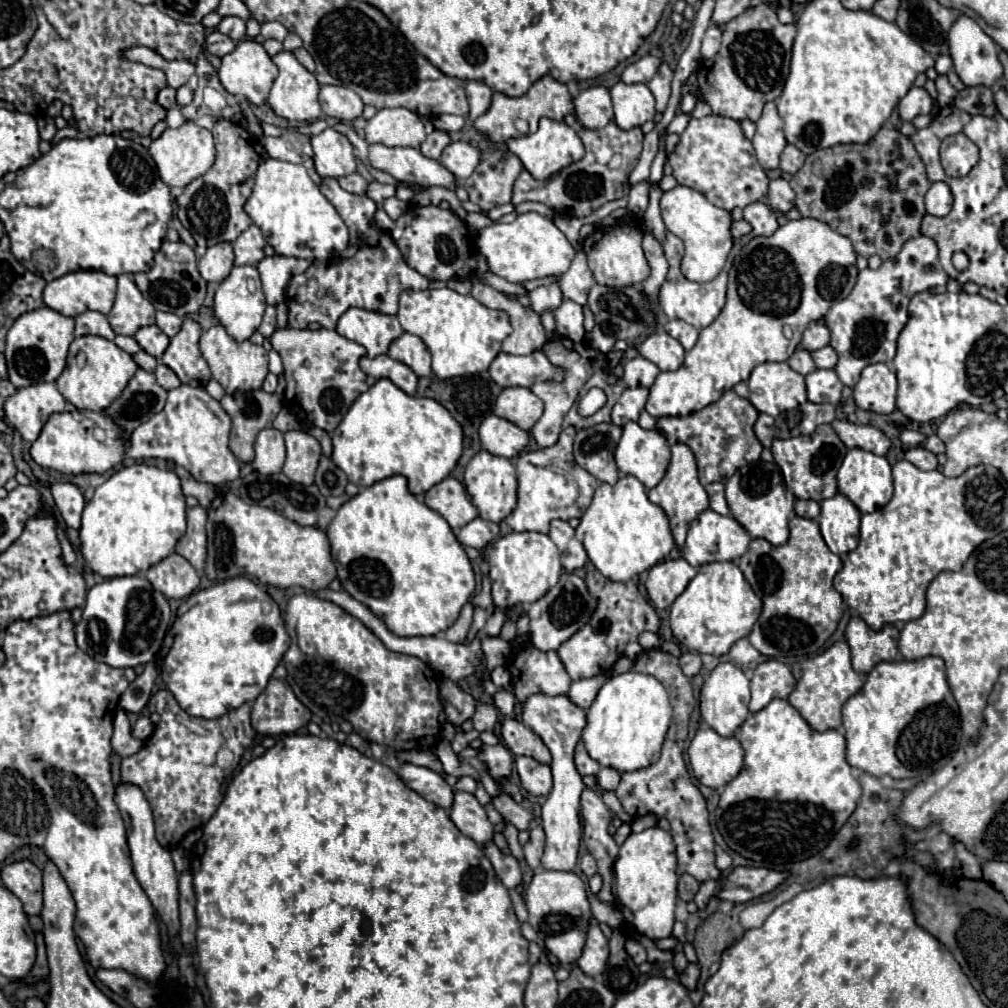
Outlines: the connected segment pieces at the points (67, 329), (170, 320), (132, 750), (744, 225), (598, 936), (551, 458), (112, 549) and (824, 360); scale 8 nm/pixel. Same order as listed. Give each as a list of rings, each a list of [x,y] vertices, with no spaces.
[[[41,307],[35,311],[29,311],[27,315],[21,315],[7,333],[7,369],[9,369],[9,381],[21,389],[29,387],[41,381],[57,381],[57,377],[65,369],[67,351],[73,337],[75,321],[71,317],[65,317],[57,311],[51,311],[49,307]]]
[[[157,313],[157,327],[167,335],[167,337],[173,337],[179,333],[181,329],[181,323],[183,319],[177,317],[177,315],[171,315],[171,313]]]
[[[121,709],[117,711],[113,727],[115,727],[115,731],[111,737],[111,745],[113,745],[115,753],[119,753],[121,757],[131,757],[143,747],[143,741],[135,739],[131,735],[131,723],[129,723],[129,717],[125,715],[125,711],[121,711]]]
[[[733,219],[733,223],[731,223],[731,235],[735,239],[741,239],[743,235],[749,235],[751,231],[753,229],[751,229],[751,225],[745,219]]]
[[[591,917],[589,921],[589,931],[587,931],[587,941],[583,947],[583,953],[577,961],[577,965],[587,971],[587,975],[595,977],[603,973],[603,967],[607,965],[607,955],[609,955],[609,945],[605,935],[599,929],[599,921]]]
[[[567,427],[563,433],[563,439],[559,439],[559,447],[551,447],[551,451],[545,449],[537,449],[537,451],[523,451],[517,459],[517,507],[507,515],[507,525],[513,531],[539,531],[539,533],[547,533],[549,531],[549,523],[553,519],[571,519],[571,517],[579,517],[579,503],[575,503],[575,499],[579,499],[579,487],[575,487],[575,479],[571,479],[571,471],[575,471],[577,463],[571,463],[573,459],[573,437],[575,437],[575,429]]]
[[[145,463],[125,467],[99,485],[93,499],[85,505],[79,529],[81,555],[87,567],[105,579],[145,573],[149,567],[175,551],[175,543],[185,533],[185,511],[185,495],[181,493],[179,477],[173,471]]]
[[[829,345],[819,351],[813,351],[811,357],[813,357],[817,369],[835,369],[835,365],[837,365],[837,353]]]

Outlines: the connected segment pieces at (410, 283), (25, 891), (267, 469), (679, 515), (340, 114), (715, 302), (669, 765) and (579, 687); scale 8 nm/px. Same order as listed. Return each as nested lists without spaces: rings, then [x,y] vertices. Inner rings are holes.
[[[323,179],[321,193],[329,199],[329,203],[343,217],[345,225],[351,233],[351,245],[357,247],[357,253],[351,259],[341,261],[341,265],[329,265],[325,269],[315,267],[311,263],[305,273],[293,275],[287,285],[287,307],[289,307],[289,327],[305,329],[309,323],[319,323],[325,329],[335,329],[339,317],[349,307],[361,307],[367,311],[377,311],[383,315],[397,315],[399,295],[407,289],[423,291],[429,287],[429,279],[411,269],[399,247],[393,239],[377,227],[373,215],[377,205],[369,197],[351,195],[343,187],[339,187],[337,179]]]
[[[11,863],[3,867],[5,887],[23,903],[27,915],[41,915],[43,909],[43,877],[41,871],[29,863]]]
[[[273,427],[263,429],[255,439],[255,459],[253,469],[261,475],[273,475],[279,473],[285,461],[285,443],[283,433],[275,431]]]
[[[677,443],[671,447],[671,463],[669,463],[669,469],[665,473],[665,477],[661,479],[661,483],[657,487],[653,487],[649,491],[649,501],[659,505],[669,523],[671,523],[671,533],[673,533],[673,539],[677,543],[677,547],[683,547],[685,545],[685,537],[687,537],[687,529],[689,529],[689,523],[709,507],[709,497],[703,489],[703,485],[699,483],[699,477],[697,477],[697,465],[695,465],[695,457],[691,453],[691,449],[683,443]]]
[[[323,85],[319,91],[319,103],[325,115],[339,121],[353,121],[361,117],[363,111],[363,101],[359,99],[359,95],[337,85]]]
[[[667,233],[665,241],[663,241],[663,251],[665,251],[665,257],[669,261],[669,275],[667,275],[667,281],[665,281],[665,285],[661,287],[661,293],[659,293],[659,307],[661,307],[661,311],[665,313],[667,319],[683,319],[683,321],[687,321],[689,325],[693,325],[697,329],[707,327],[709,323],[715,321],[715,317],[719,315],[719,311],[725,305],[727,271],[721,271],[709,283],[691,283],[683,275],[679,275],[679,261],[681,261],[681,255],[683,255],[681,239],[675,237],[673,233]]]
[[[665,739],[663,751],[661,751],[661,757],[657,763],[653,763],[645,769],[623,773],[621,783],[615,793],[617,793],[623,809],[633,819],[653,813],[657,817],[665,817],[671,823],[673,841],[677,845],[677,849],[675,849],[677,875],[689,873],[697,881],[707,881],[707,879],[717,881],[721,877],[721,871],[715,867],[715,841],[713,841],[711,825],[709,825],[709,811],[707,811],[703,795],[691,783],[687,765],[683,761],[683,751],[677,745],[677,741]]]
[[[597,675],[597,677],[591,677],[591,679],[581,679],[581,681],[575,681],[567,693],[567,697],[577,705],[581,707],[583,711],[587,711],[587,707],[591,705],[591,701],[595,699],[599,687],[605,683],[605,675]]]

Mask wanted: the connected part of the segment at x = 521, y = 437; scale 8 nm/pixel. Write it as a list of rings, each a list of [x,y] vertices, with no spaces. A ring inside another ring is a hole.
[[[487,415],[479,427],[479,439],[483,449],[487,449],[491,455],[511,459],[523,451],[529,435],[497,415]]]

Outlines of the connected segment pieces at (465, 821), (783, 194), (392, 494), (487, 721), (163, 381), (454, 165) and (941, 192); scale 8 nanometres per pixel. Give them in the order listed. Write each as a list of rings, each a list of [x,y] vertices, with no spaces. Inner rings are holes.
[[[465,791],[453,793],[453,805],[449,809],[449,817],[463,835],[475,839],[479,847],[493,839],[493,823],[487,819],[485,809],[479,805],[475,795]]]
[[[773,179],[769,185],[769,193],[767,193],[767,203],[771,209],[787,213],[789,209],[795,207],[795,191],[791,189],[787,179]]]
[[[403,475],[377,481],[343,503],[327,527],[327,539],[343,589],[367,605],[395,635],[445,631],[475,591],[471,563],[449,523],[407,491]]]
[[[477,703],[475,715],[471,717],[477,731],[491,731],[499,719],[499,711],[493,703]]]
[[[163,363],[157,365],[157,369],[155,369],[155,377],[157,377],[157,383],[159,383],[163,389],[167,389],[167,391],[171,391],[171,389],[175,389],[175,387],[181,385],[179,377],[177,377],[167,365],[163,365]]]
[[[461,141],[447,145],[443,149],[441,157],[439,157],[439,163],[445,169],[449,169],[461,181],[467,179],[475,171],[475,167],[479,165],[479,161],[481,161],[479,149],[473,147],[473,145],[469,145],[469,143],[461,143]]]
[[[933,183],[925,195],[925,207],[929,215],[945,217],[953,207],[953,195],[947,183]]]

